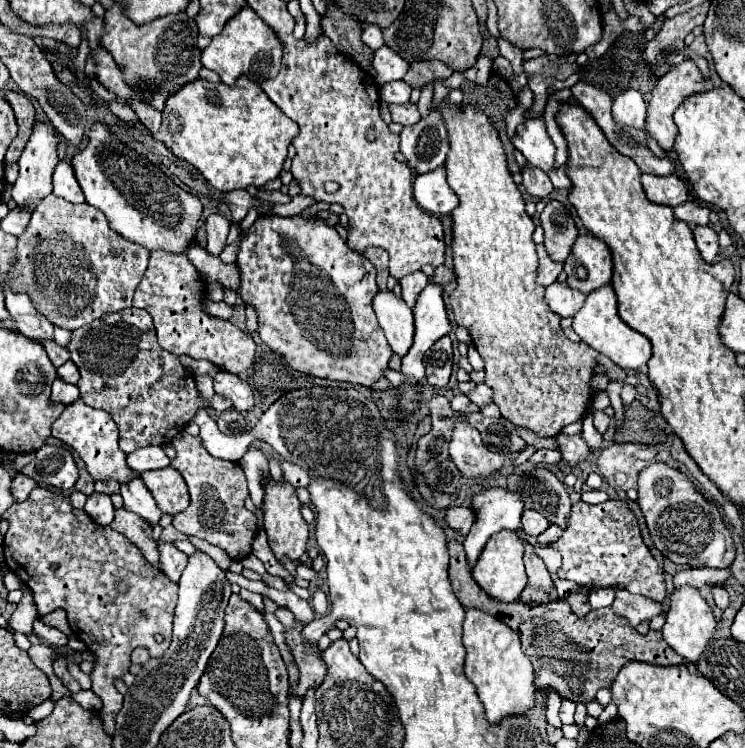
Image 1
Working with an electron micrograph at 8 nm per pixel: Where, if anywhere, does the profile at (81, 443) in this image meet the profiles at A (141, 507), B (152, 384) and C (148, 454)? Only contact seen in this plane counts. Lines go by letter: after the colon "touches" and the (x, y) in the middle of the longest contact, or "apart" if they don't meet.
A: touches (130, 481)
B: touches (111, 419)
C: touches (131, 466)

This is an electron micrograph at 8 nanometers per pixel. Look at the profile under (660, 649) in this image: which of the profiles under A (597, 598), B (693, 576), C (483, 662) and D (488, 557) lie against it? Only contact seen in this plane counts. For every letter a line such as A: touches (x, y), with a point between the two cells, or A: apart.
A: touches (600, 607)
B: apart
C: touches (518, 636)
D: touches (486, 591)

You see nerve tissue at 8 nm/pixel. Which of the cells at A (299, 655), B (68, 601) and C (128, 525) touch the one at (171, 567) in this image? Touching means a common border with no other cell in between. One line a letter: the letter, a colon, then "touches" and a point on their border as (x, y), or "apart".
A: apart
B: touches (167, 576)
C: touches (159, 554)

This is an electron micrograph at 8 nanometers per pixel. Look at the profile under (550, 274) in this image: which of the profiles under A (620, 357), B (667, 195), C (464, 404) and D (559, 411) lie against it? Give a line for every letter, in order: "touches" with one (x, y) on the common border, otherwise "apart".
A: apart
B: apart
C: apart
D: touches (536, 268)

